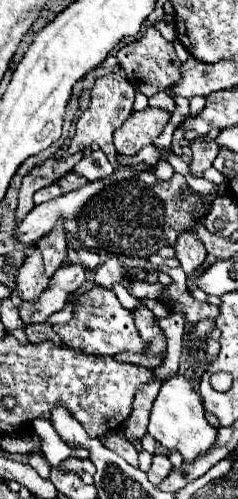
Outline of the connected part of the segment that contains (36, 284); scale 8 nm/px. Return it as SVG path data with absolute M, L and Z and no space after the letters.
M38 249L28 251L26 263L18 271L18 297L26 303L38 303L40 295L46 291L50 279L44 275L44 265L42 265L42 255Z

